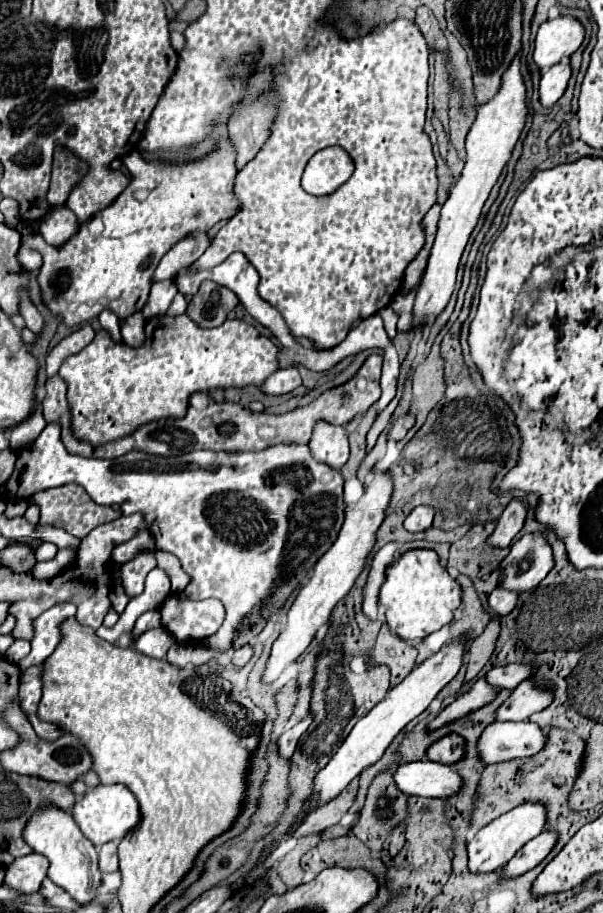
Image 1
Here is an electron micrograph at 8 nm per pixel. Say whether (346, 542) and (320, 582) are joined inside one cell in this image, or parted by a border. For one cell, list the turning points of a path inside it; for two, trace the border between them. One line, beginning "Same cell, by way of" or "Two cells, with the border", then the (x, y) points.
Same cell, by way of (318, 577)

